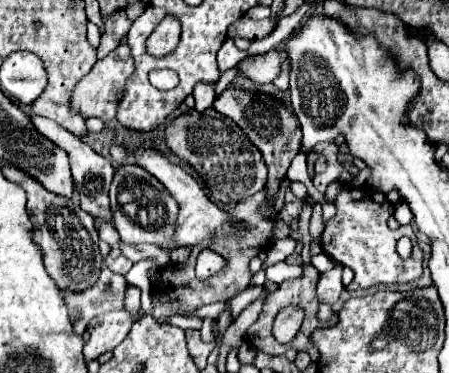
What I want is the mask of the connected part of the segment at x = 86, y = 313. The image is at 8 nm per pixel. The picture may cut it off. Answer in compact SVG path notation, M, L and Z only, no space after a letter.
M102 268L98 282L82 292L64 290L64 302L70 310L76 310L80 318L74 320L74 333L82 335L87 330L91 318L100 311L120 310L124 306L124 290L126 280L120 274L112 274L112 270Z

